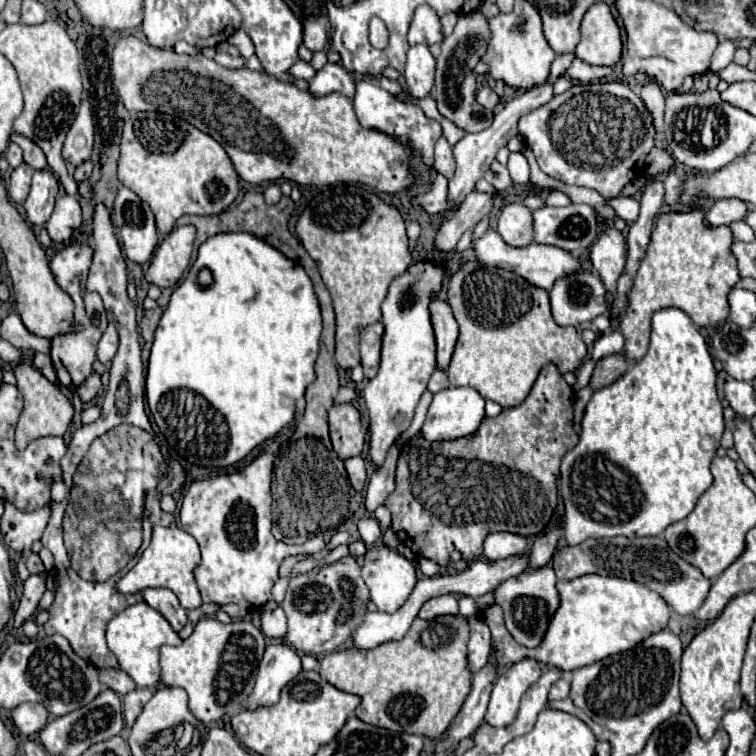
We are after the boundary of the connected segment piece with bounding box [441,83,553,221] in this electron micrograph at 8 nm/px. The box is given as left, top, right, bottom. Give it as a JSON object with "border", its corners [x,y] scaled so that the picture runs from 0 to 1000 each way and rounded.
{"border":[[[718,110],[718,112],[710,112],[705,118],[697,118],[697,120],[689,120],[684,128],[679,128],[663,149],[655,152],[655,160],[649,163],[649,168],[644,168],[642,173],[636,176],[615,176],[612,184],[607,184],[602,192],[599,192],[599,205],[602,205],[602,213],[604,213],[604,226],[602,231],[594,237],[594,258],[591,258],[591,279],[583,282],[583,290],[591,292],[602,279],[604,274],[610,271],[610,266],[628,250],[628,242],[639,234],[639,229],[647,224],[647,218],[652,216],[657,200],[663,194],[668,194],[673,189],[676,181],[684,179],[684,160],[689,152],[694,149],[702,149],[705,144],[726,136],[731,131],[731,112],[726,110]]]}

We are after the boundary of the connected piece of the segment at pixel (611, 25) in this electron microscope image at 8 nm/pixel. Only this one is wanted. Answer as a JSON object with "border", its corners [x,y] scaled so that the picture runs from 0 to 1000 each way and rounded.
{"border":[[[790,1],[769,28],[763,75],[779,86],[813,86],[821,78],[821,44],[806,7]]]}

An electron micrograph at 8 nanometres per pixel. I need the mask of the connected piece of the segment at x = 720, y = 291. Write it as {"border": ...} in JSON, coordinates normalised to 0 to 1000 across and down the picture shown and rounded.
{"border":[[[927,276],[872,284],[861,308],[861,321],[837,366],[829,409],[819,419],[819,438],[827,446],[824,470],[832,480],[845,478],[856,467],[861,417],[872,409],[896,406],[906,411],[925,433],[951,433],[959,427],[964,419],[962,388],[978,372],[967,321],[967,303],[959,298],[951,303],[935,303],[935,298],[930,298]]]}

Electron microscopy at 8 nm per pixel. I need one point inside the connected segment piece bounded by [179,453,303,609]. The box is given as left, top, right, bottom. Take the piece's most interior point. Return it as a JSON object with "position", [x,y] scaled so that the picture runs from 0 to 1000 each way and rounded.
{"position":[317,739]}

